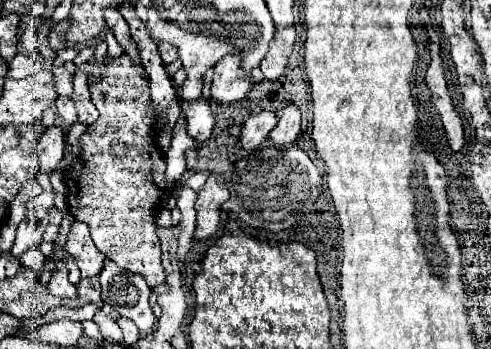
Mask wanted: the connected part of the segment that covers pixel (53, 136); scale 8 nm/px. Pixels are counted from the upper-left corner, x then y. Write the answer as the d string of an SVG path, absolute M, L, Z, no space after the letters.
M49 127L37 145L41 171L51 173L57 167L57 163L63 159L63 153L65 153L63 129L61 127Z

